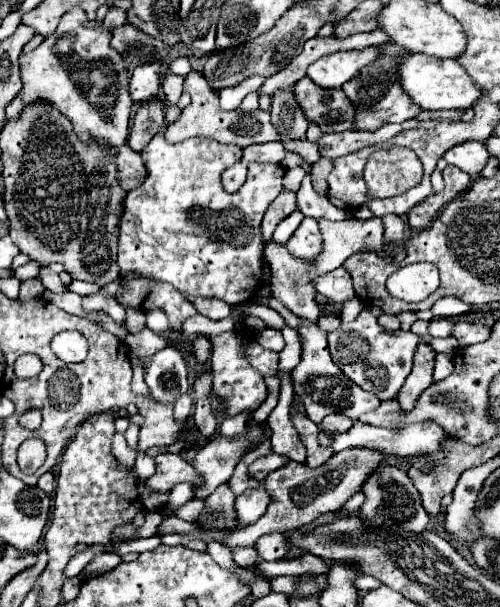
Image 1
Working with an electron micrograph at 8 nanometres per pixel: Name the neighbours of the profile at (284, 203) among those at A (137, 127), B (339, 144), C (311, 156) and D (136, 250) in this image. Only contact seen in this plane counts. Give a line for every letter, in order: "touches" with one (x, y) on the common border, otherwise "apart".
A: apart
B: apart
C: apart
D: touches (263, 216)

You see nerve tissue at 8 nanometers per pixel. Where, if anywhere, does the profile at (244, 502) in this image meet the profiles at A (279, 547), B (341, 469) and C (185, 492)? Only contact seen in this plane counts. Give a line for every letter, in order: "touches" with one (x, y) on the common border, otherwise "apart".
A: apart
B: touches (265, 510)
C: apart

